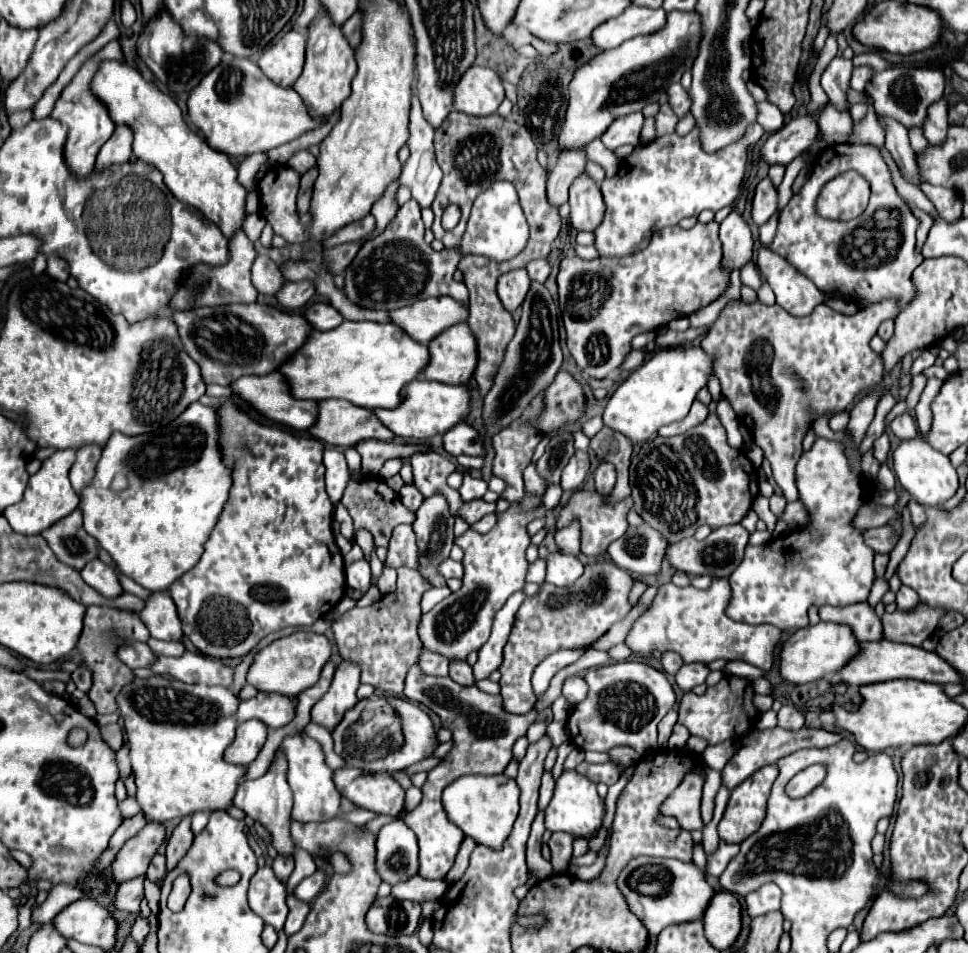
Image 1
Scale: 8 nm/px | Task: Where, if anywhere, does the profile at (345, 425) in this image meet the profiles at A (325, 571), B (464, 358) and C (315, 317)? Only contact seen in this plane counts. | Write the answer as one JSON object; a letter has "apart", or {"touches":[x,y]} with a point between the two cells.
{"A":{"touches":[317,438]},"B":"apart","C":"apart"}

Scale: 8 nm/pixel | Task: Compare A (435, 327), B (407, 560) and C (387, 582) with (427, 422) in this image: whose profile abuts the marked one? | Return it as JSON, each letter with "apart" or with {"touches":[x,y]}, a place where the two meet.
{"A":"apart","B":"apart","C":"apart"}

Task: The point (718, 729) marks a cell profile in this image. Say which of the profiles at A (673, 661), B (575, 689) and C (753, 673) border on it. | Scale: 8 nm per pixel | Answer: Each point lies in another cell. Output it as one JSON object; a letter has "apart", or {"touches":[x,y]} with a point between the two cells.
{"A":"apart","B":"apart","C":{"touches":[738,675]}}

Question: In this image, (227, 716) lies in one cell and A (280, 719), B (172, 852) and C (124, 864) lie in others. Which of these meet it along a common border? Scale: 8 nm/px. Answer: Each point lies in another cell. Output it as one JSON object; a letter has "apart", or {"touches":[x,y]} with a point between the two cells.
{"A":{"touches":[235,711]},"B":{"touches":[184,816]},"C":{"touches":[156,820]}}

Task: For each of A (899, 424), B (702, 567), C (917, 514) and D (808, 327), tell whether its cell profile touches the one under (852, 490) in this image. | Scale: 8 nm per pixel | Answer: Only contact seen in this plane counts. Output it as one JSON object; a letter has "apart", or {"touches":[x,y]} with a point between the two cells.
{"A":"apart","B":{"touches":[741,561]},"C":"apart","D":{"touches":[795,476]}}

